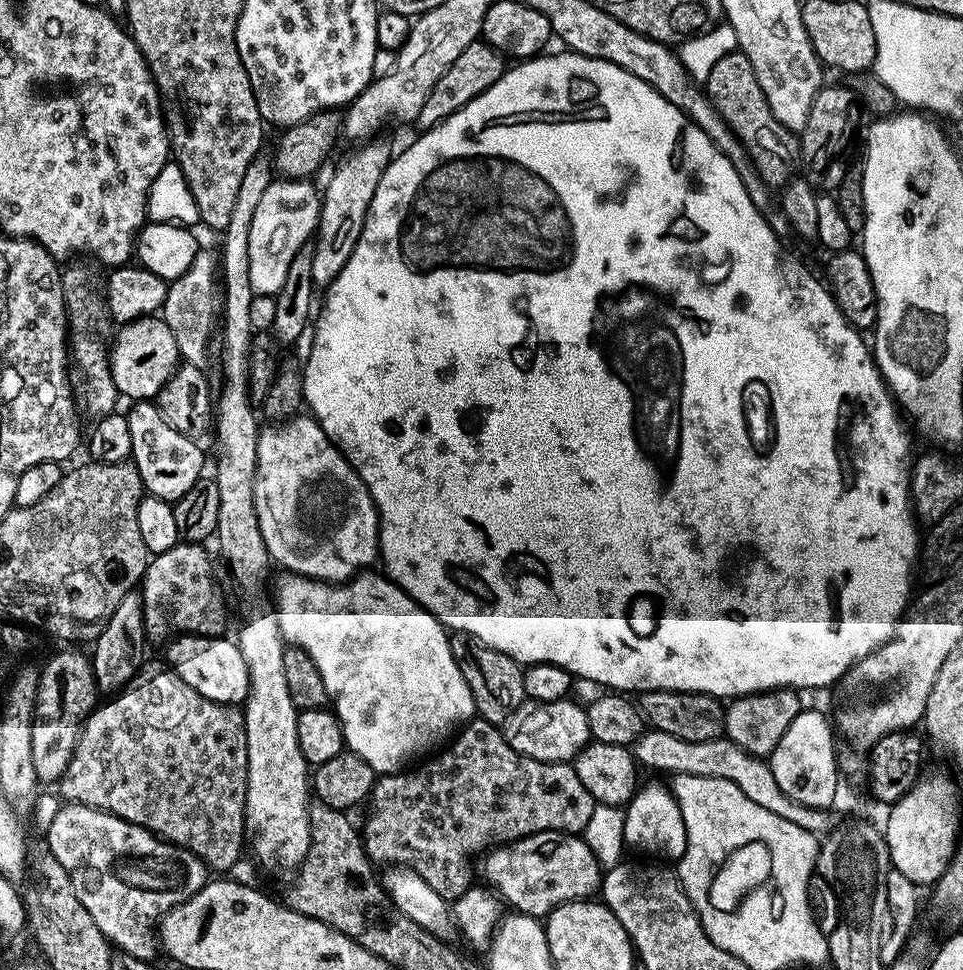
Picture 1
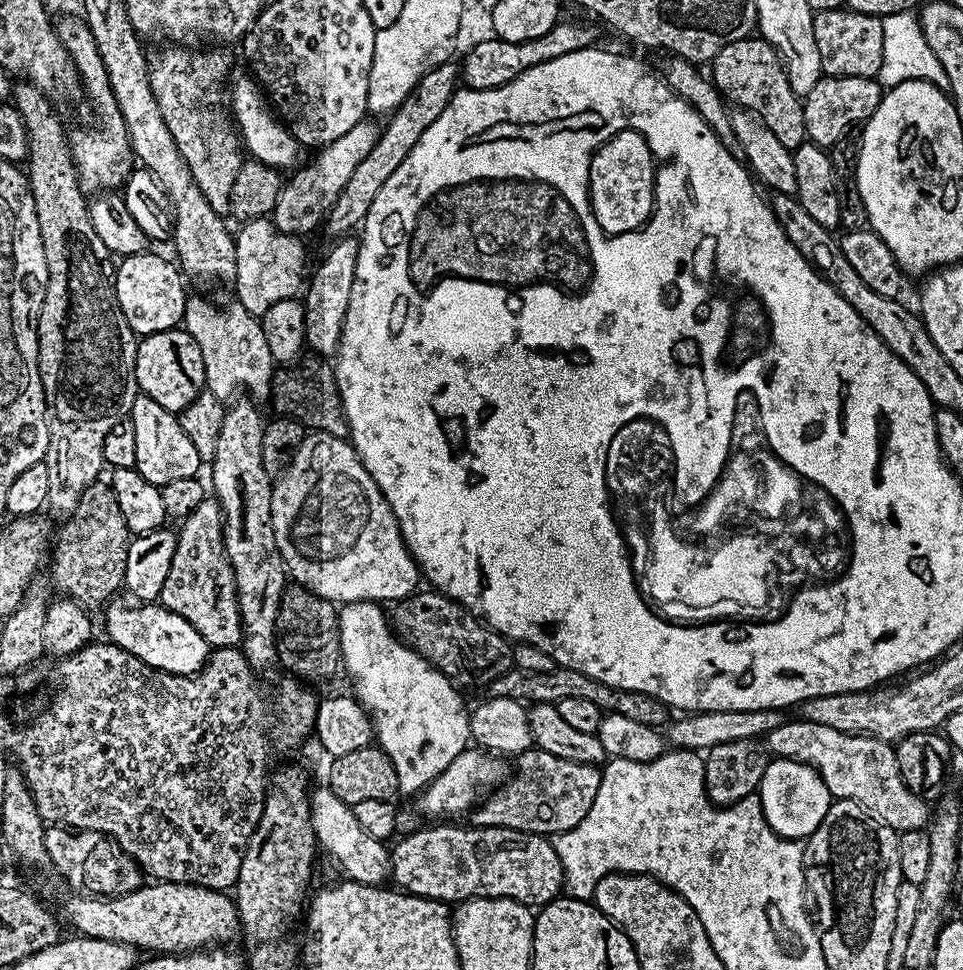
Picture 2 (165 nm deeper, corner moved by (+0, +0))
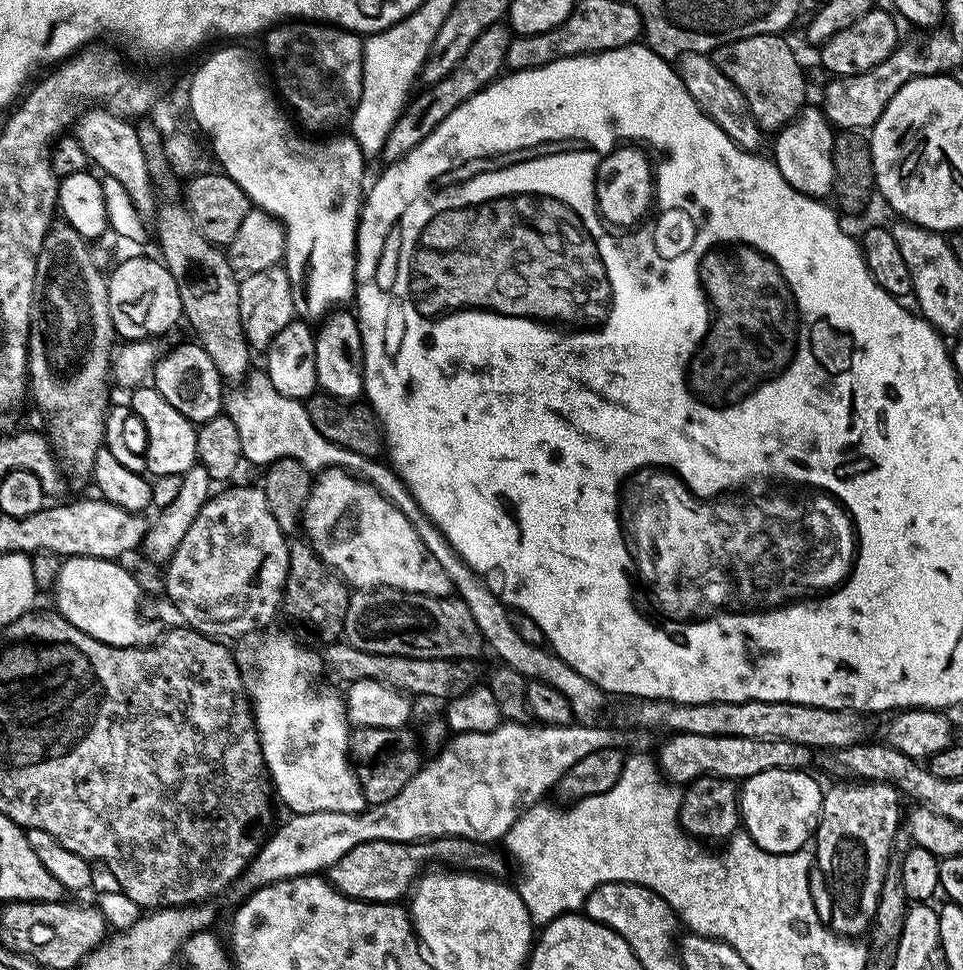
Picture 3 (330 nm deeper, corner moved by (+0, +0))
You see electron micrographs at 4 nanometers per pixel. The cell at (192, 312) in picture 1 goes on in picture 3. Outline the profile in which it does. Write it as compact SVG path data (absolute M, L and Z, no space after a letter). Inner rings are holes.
M249 371L243 383L236 387L240 386L241 388L234 389L229 396L227 393L226 415L234 422L234 426L238 426L238 442L242 442L240 454L247 463L249 460L252 464L267 466L273 464L275 460L289 456L302 462L302 466L306 466L309 474L319 474L329 468L343 468L344 471L351 472L361 480L368 481L395 508L402 510L406 518L410 518L414 530L418 530L418 538L422 538L429 557L435 560L438 566L442 566L444 573L452 580L455 595L466 606L466 610L470 610L474 622L478 622L478 630L490 652L492 648L493 657L500 661L504 656L520 656L520 642L523 638L512 628L509 609L502 603L499 595L493 589L491 592L484 585L487 583L457 555L450 542L440 532L440 527L433 520L428 519L428 515L420 509L415 498L409 494L408 488L387 463L371 456L351 452L322 438L314 422L310 422L307 407L301 401L286 394L278 394L278 390L274 390L274 382L270 382L267 371Z

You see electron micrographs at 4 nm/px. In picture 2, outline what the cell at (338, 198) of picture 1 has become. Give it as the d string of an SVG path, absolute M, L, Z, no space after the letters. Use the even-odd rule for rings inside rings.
M348 234L337 240L340 241L325 254L324 261L317 266L313 276L311 273L302 292L305 345L315 355L325 358L335 357L340 345L342 326L346 318L346 310L350 306L350 290L354 286L356 259L360 249L360 241L355 235Z

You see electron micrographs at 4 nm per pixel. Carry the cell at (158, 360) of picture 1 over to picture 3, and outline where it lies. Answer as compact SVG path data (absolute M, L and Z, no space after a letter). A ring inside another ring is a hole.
M195 342L180 344L173 352L168 352L159 357L154 369L154 387L157 392L174 406L193 425L204 424L210 418L221 415L222 392L220 396L220 384L222 377L220 371L210 362L210 354L202 350ZM156 380L156 381L155 381Z

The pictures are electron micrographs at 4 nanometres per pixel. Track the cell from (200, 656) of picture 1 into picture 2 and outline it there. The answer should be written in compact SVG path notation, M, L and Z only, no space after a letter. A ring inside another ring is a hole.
M112 602L107 605L108 608L108 636L107 639L111 643L117 644L122 650L126 650L130 654L134 654L142 662L146 662L152 668L157 668L163 672L173 672L179 676L189 676L194 674L199 668L203 668L204 663L208 660L210 655L210 645L206 642L206 638L202 638L202 634L198 634L198 630L194 630L194 626L190 626L190 622L186 622L186 618L182 618L182 614L174 614L169 608L164 607L159 602L144 602L139 606L132 606L136 608L123 608L122 605Z

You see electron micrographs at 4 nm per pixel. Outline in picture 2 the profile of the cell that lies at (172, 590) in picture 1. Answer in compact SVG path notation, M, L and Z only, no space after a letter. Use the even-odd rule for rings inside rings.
M215 498L198 502L194 511L184 517L176 532L170 574L166 574L166 582L162 582L159 598L159 603L171 612L182 614L182 618L186 618L186 622L190 622L213 649L234 648L242 640L235 574L224 552L223 527L224 515Z

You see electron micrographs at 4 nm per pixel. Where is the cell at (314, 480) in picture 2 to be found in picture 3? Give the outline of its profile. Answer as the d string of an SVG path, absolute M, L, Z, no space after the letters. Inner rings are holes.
M329 468L315 477L302 511L303 528L316 555L353 589L397 588L441 598L453 591L452 580L429 557L410 518L368 481L343 468Z

